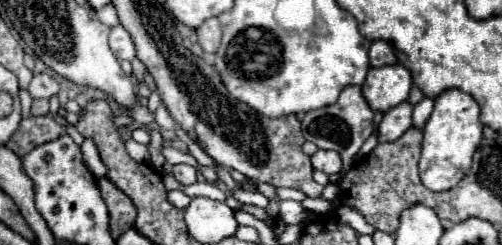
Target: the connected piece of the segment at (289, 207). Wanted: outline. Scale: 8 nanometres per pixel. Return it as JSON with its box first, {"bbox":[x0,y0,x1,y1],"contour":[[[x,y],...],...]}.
{"bbox":[280,201,312,225],"contour":[[[280,201],[280,219],[286,225],[302,225],[302,223],[308,223],[312,215],[308,215],[302,203],[298,201]]]}

